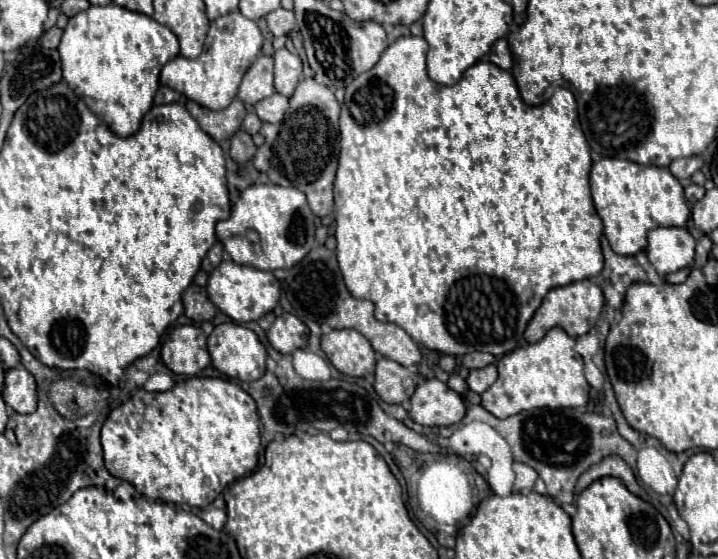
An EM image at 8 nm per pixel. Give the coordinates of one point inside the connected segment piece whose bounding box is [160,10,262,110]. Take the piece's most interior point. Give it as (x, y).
(233, 42)

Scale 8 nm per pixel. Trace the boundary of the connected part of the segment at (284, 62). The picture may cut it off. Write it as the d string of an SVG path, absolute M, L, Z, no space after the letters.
M280 48L274 52L274 88L282 96L292 96L302 78L302 60L298 54Z

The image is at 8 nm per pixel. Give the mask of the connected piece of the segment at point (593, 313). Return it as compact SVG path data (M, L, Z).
M580 280L580 282L574 282L574 284L562 286L562 288L552 288L546 294L542 306L536 310L534 318L530 320L530 324L524 332L524 338L528 342L538 342L554 326L560 326L572 338L578 338L578 336L586 334L590 328L596 326L600 312L602 312L602 306L604 306L604 294L602 294L600 286L594 284L592 280Z

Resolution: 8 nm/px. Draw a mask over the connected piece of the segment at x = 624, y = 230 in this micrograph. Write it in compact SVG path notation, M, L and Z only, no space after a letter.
M602 158L592 166L590 186L596 212L604 222L604 234L614 252L622 252L622 256L636 256L644 252L650 230L660 226L684 226L690 218L682 184L670 174L668 168L642 166L620 158Z

